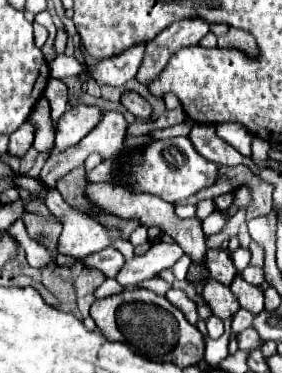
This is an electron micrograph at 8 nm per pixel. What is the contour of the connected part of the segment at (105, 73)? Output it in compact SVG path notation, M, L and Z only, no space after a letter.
M138 43L138 47L130 47L130 51L124 51L122 55L116 55L114 59L104 59L104 61L98 61L96 65L86 65L86 75L90 73L90 77L100 87L102 85L110 85L110 87L124 85L136 75L142 63L144 47L146 47L144 43Z

